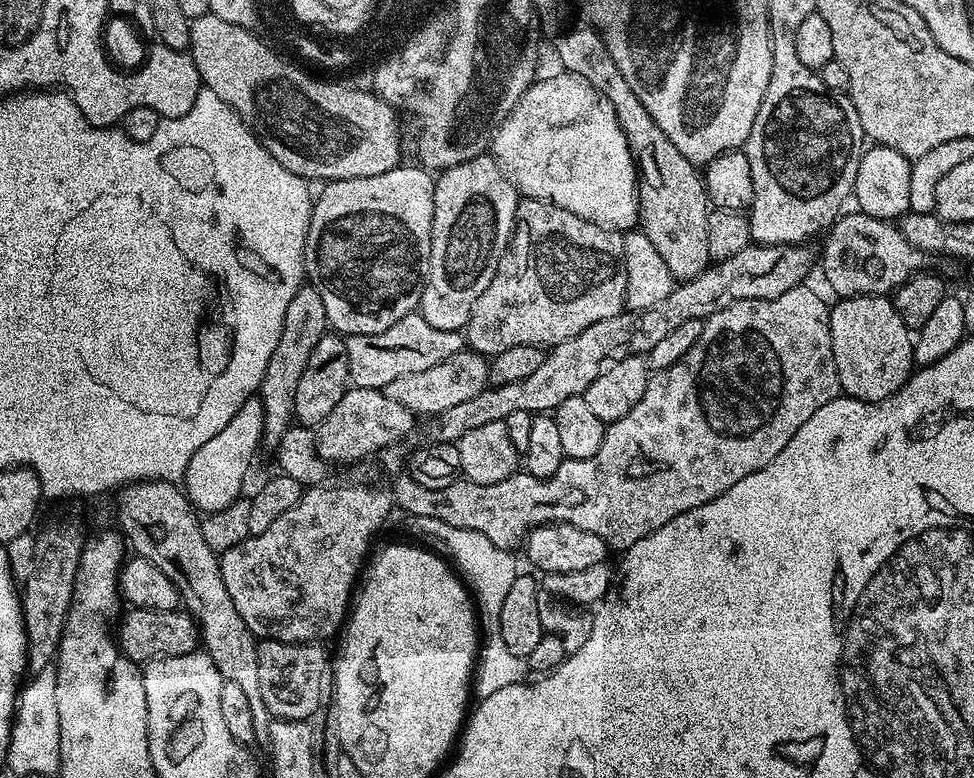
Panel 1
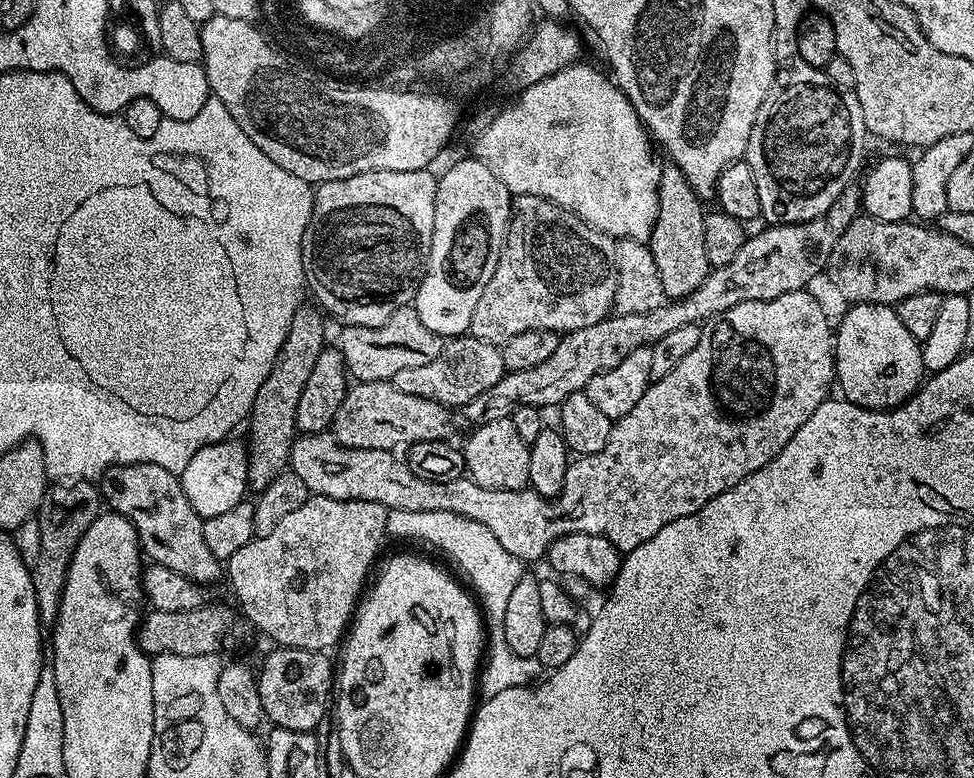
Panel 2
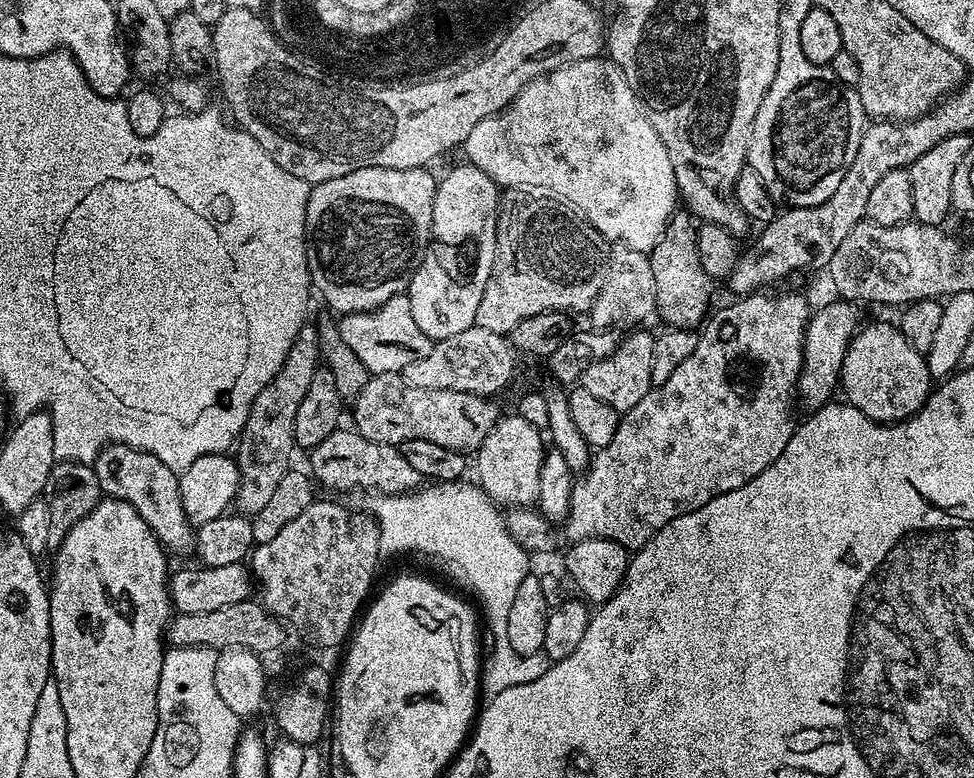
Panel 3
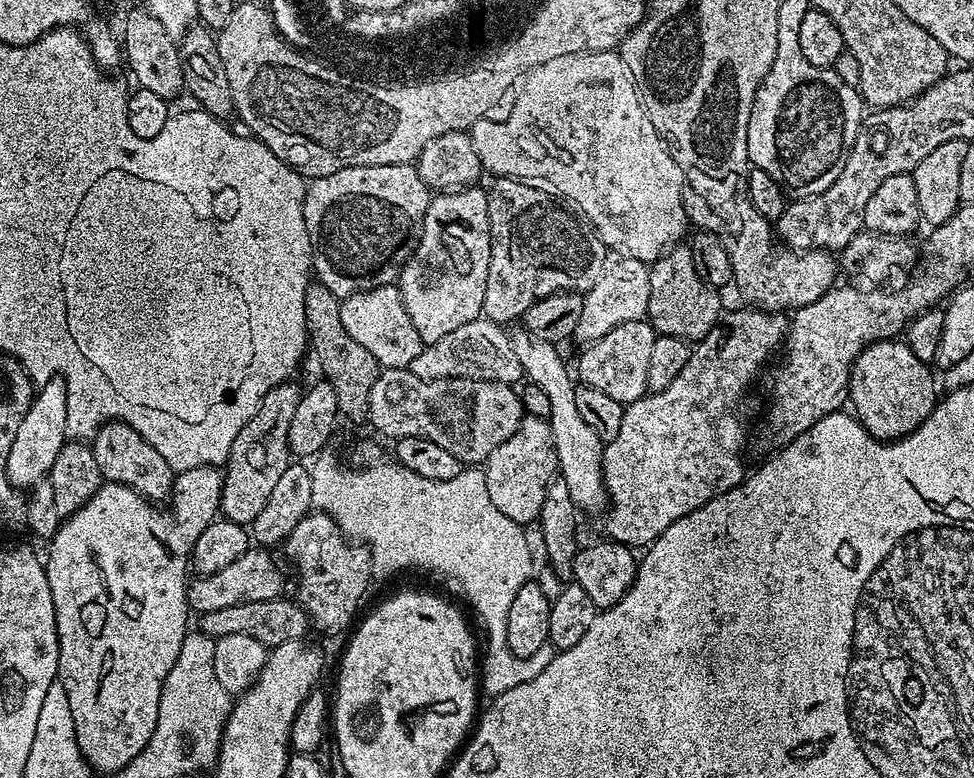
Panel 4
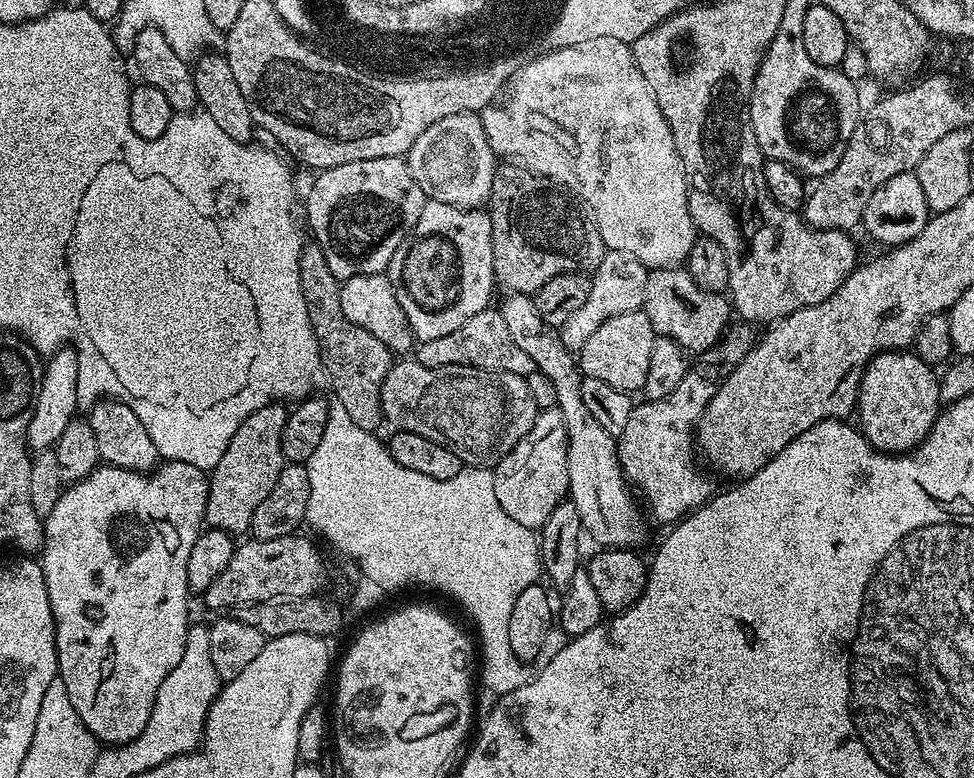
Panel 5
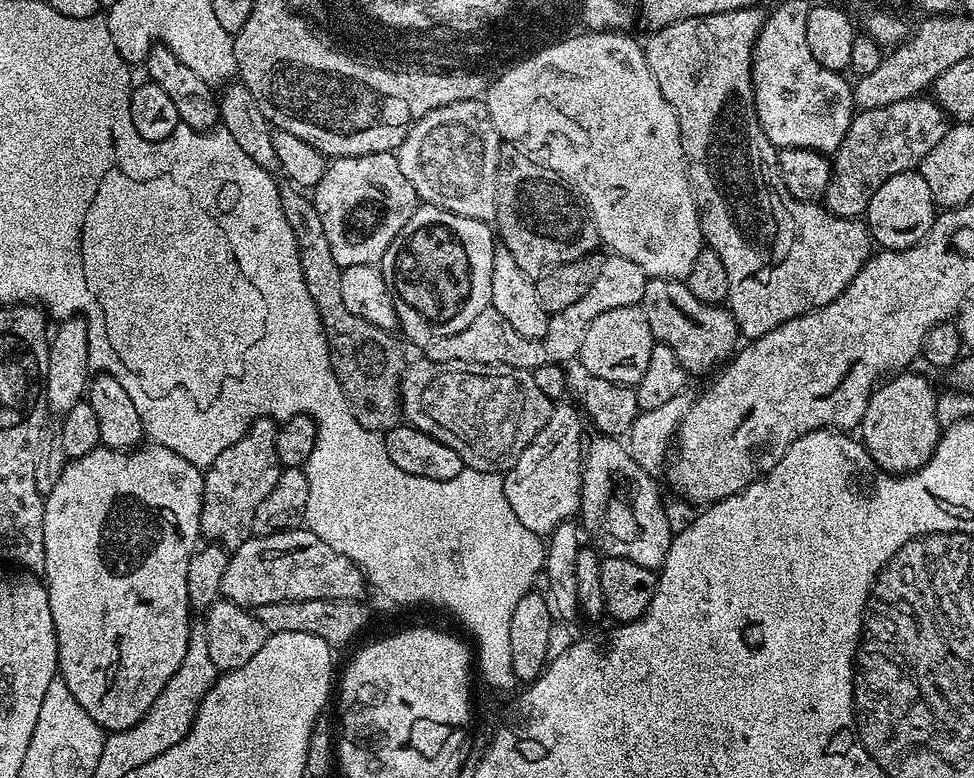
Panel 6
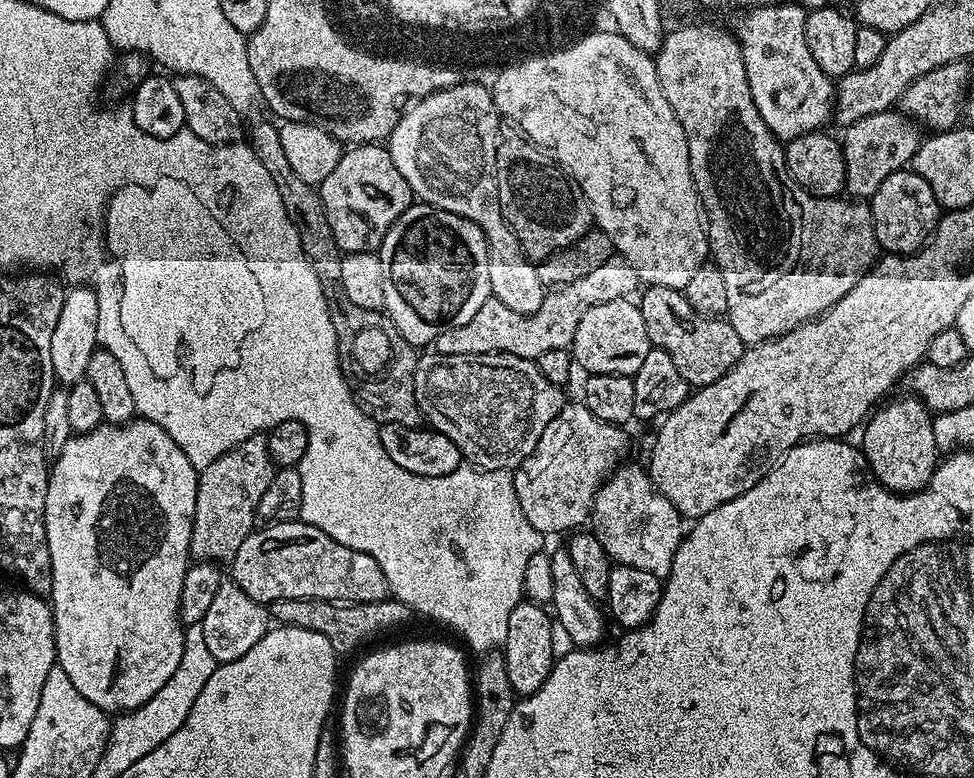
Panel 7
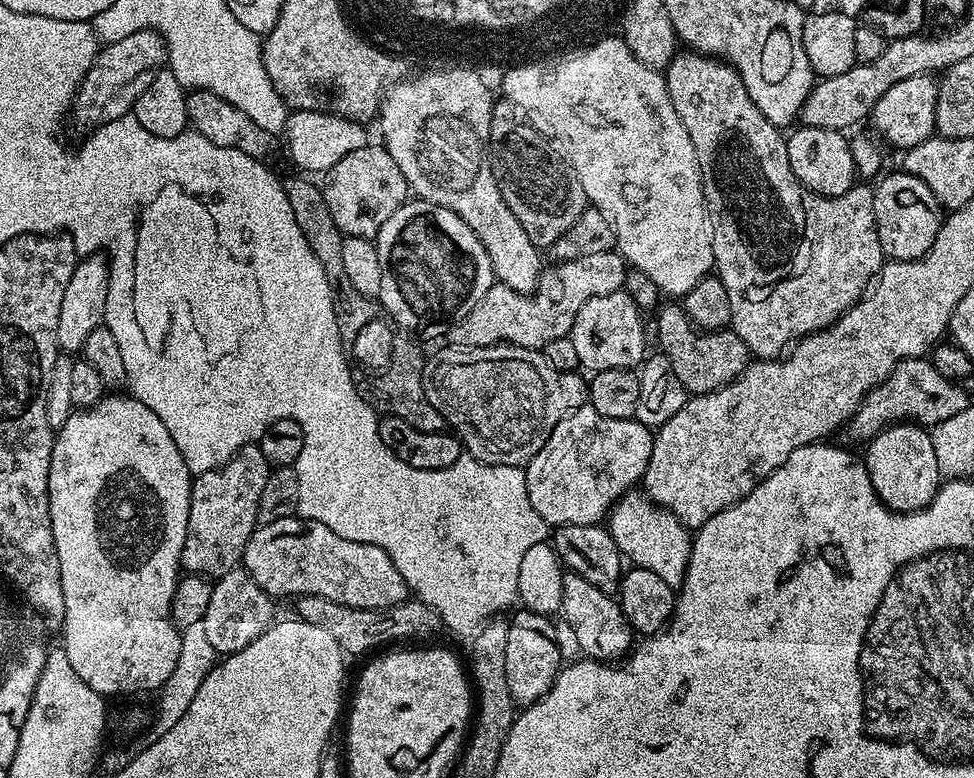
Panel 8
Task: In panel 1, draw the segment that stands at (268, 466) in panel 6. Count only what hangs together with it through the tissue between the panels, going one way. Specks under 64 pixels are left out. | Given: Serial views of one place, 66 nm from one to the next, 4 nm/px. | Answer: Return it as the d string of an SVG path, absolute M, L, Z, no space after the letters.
M301 286L290 298L290 306L286 310L286 322L282 322L282 338L278 346L274 346L274 354L265 360L266 374L260 383L259 399L264 407L264 439L263 443L275 446L286 434L286 430L294 424L294 394L298 394L298 378L302 378L302 370L306 370L306 362L310 362L310 353L318 346L320 339L329 331L326 318L326 305L318 295L318 290L310 286Z

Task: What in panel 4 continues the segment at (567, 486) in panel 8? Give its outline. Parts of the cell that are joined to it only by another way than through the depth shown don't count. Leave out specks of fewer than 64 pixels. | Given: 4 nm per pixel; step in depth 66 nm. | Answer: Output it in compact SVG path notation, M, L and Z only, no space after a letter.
M525 415L518 430L494 454L490 454L482 468L486 478L486 490L490 490L490 502L506 518L518 525L539 521L542 502L546 502L546 492L553 480L557 479L555 444L548 420Z

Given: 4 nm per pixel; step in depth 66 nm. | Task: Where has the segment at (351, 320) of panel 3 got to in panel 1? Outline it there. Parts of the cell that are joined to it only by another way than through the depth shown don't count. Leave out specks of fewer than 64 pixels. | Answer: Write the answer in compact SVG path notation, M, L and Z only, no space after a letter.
M419 311L411 312L406 318L394 322L390 330L382 334L358 334L346 339L348 378L358 388L378 388L383 390L394 378L404 374L418 374L420 370L430 370L451 356L465 351L466 340L460 332L438 330L426 322Z

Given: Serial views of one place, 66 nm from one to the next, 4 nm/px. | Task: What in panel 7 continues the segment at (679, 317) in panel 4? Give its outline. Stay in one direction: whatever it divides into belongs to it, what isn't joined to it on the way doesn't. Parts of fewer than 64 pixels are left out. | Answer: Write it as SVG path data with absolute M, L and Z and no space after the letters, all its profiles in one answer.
M649 284L638 296L640 313L646 322L646 334L652 347L666 350L674 358L674 366L693 389L705 388L710 382L718 382L735 366L744 353L746 345L727 318L703 316L690 306L679 288Z

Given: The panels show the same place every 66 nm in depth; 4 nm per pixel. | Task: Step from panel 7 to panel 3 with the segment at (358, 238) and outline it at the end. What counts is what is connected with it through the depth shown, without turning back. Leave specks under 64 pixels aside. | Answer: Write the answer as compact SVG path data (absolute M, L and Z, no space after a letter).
M427 167L410 170L390 170L389 168L363 168L350 174L342 174L342 178L330 178L321 184L311 185L304 205L304 235L308 246L308 275L313 289L320 291L320 296L336 311L336 314L350 312L369 312L380 304L385 304L391 296L401 295L407 289L409 277L416 271L424 250L428 246L432 230L432 211L434 210L434 194L438 183L437 177L428 173Z

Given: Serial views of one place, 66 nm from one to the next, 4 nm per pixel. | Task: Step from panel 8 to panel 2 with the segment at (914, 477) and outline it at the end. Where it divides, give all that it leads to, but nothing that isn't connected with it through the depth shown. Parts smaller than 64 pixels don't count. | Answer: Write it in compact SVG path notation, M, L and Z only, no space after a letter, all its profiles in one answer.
M852 304L849 312L834 328L834 359L836 362L835 383L841 388L843 399L870 410L885 412L888 408L896 408L904 404L920 388L925 379L924 363L922 362L921 341L914 338L902 326L902 321L890 304Z

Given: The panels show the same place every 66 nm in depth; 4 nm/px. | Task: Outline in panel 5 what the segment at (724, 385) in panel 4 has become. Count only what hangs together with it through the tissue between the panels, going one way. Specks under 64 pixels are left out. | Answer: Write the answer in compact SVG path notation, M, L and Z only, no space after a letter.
M744 322L729 326L711 352L703 359L696 358L689 363L686 378L678 382L672 393L666 394L666 398L637 403L630 414L630 422L626 422L626 430L618 437L621 470L636 488L640 487L641 494L648 499L647 511L652 511L653 518L660 524L675 525L689 512L708 503L714 495L713 477L698 459L694 443L696 423L710 398L714 398L720 389L721 379L752 349L754 335L751 331L753 329Z

